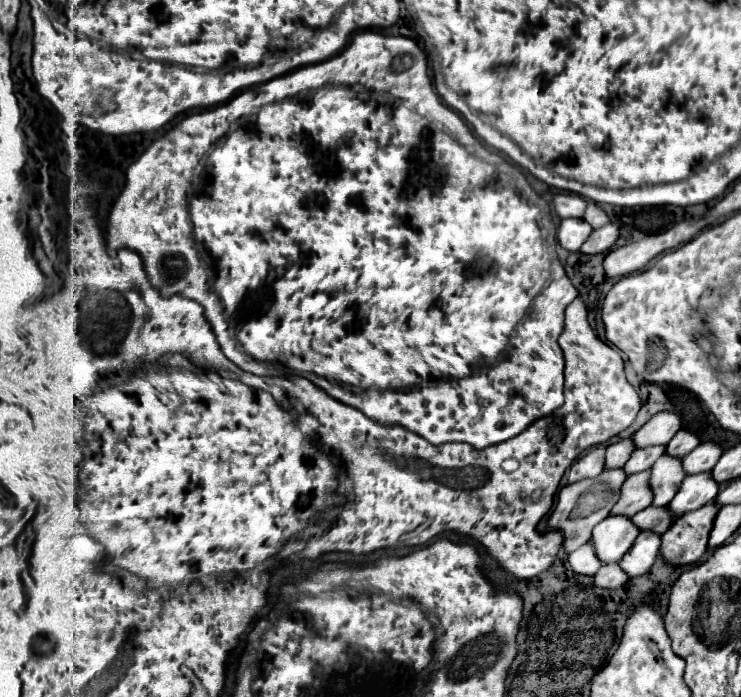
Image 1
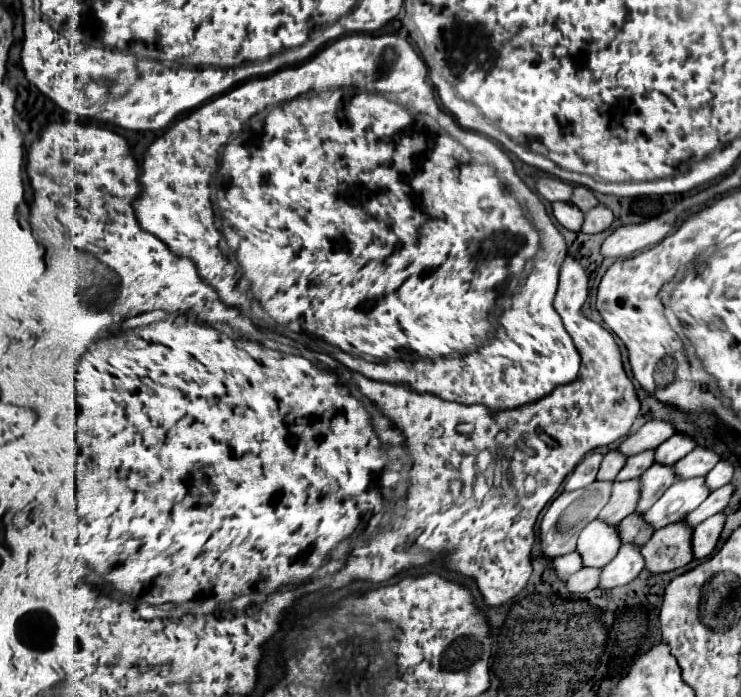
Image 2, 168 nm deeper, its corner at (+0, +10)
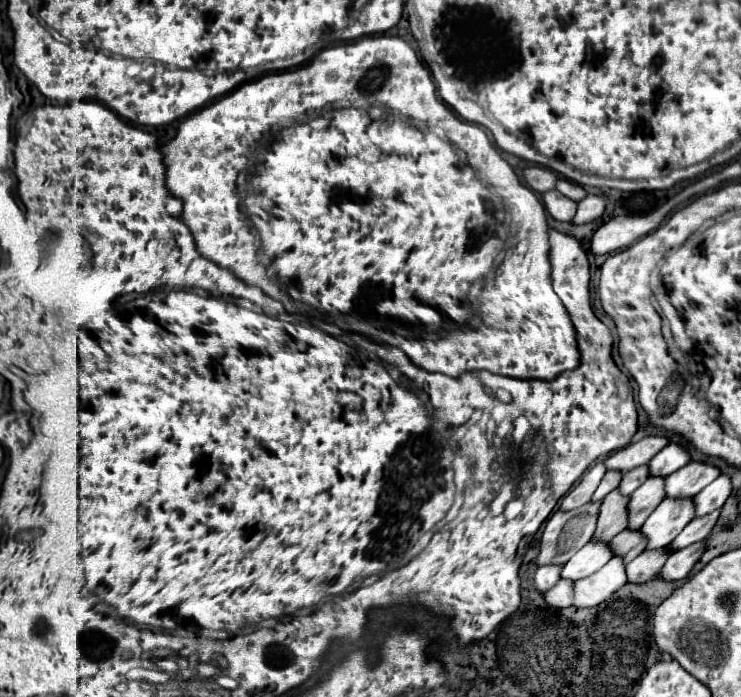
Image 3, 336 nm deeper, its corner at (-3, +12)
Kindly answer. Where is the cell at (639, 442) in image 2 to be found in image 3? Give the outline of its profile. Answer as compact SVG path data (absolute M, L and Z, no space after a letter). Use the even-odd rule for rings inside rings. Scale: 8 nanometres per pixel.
M647 436L635 444L629 444L627 448L621 448L613 452L611 456L605 458L605 468L607 470L617 470L617 472L629 472L637 466L649 464L649 460L663 448L667 446L665 436Z

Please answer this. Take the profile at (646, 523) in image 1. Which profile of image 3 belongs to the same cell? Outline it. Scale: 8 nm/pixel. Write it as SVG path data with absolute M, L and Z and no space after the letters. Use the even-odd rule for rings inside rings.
M623 530L621 534L617 534L611 542L609 548L615 556L623 558L623 562L631 562L633 558L637 558L647 546L647 540L643 538L641 532L633 532L633 530Z

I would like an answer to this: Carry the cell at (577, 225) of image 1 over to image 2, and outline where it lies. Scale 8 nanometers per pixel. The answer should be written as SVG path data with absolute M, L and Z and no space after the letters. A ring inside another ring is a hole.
M556 202L552 204L552 212L554 212L554 218L570 232L580 232L580 226L582 226L582 220L584 220L584 214L580 212L580 208L576 208L574 204L568 204L568 202Z

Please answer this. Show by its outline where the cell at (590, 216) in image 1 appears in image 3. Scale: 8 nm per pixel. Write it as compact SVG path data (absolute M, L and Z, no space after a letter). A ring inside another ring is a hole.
M557 178L557 184L555 184L555 188L563 194L563 196L567 196L567 198L571 198L571 200L579 200L579 198L583 198L583 196L587 196L587 192L579 186L579 184L575 184L575 182L571 182L571 180L567 180L567 178Z

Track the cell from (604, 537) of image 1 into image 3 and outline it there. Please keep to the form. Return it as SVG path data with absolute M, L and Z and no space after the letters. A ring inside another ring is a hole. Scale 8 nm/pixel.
M587 542L561 570L561 578L577 582L585 576L591 576L593 572L597 572L601 566L605 566L609 560L613 558L613 554L609 552L609 546L599 544L599 542Z

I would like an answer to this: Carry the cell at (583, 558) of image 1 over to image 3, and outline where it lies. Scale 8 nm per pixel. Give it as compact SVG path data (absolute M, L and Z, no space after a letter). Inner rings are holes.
M541 566L541 568L537 568L537 572L533 576L535 590L539 594L545 594L559 580L559 572L561 572L561 566Z

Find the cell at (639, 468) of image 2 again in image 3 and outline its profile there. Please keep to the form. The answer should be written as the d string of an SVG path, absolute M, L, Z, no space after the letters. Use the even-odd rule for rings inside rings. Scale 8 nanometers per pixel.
M639 466L639 468L631 470L629 474L625 472L623 478L621 478L621 484L619 484L619 492L623 496L631 496L643 484L643 480L647 480L647 476L649 476L649 468L647 466Z

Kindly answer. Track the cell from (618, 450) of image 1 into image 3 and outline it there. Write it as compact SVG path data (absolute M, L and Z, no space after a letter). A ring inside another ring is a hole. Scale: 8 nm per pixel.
M605 472L605 476L603 476L599 488L595 490L591 502L599 502L599 500L603 500L611 490L615 490L615 488L619 486L619 482L621 482L621 474L619 474L619 472Z

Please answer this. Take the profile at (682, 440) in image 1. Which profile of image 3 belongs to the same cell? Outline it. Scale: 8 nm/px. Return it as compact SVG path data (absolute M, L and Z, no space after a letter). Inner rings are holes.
M667 444L659 454L649 462L649 476L669 476L675 470L683 468L689 462L689 454L679 444Z

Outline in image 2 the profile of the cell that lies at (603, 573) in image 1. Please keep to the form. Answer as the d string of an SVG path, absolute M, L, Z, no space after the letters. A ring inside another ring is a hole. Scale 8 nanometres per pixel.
M582 568L576 574L572 574L572 578L568 578L568 590L574 594L584 594L596 588L596 582L600 582L600 570L602 568Z

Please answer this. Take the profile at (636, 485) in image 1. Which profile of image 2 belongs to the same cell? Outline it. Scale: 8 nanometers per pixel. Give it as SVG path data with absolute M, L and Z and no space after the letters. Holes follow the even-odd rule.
M624 480L624 482L614 482L612 486L612 496L608 504L600 512L600 520L608 524L620 524L622 518L632 514L636 510L636 502L640 500L640 480Z

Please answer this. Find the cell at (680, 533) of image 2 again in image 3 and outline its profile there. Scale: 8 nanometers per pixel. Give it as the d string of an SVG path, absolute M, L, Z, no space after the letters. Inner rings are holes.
M645 550L645 552L641 552L633 562L629 562L625 566L627 582L643 584L643 582L653 580L661 572L663 562L667 560L667 556L669 554L663 552L663 550Z

